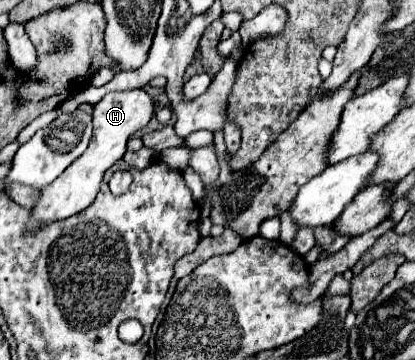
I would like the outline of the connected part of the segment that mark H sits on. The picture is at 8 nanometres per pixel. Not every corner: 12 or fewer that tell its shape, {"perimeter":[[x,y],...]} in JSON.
{"perimeter":[[144,88],[94,106],[88,150],[32,210],[30,230],[88,208],[128,138],[156,114]]}

